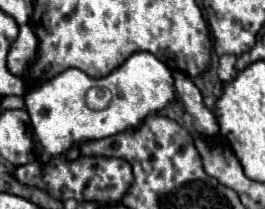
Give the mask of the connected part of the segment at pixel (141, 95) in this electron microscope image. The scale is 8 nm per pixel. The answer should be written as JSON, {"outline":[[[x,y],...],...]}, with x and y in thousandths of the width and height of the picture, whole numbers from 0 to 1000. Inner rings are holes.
{"outline":[[[521,249],[498,258],[453,325],[438,325],[423,354],[355,383],[332,354],[317,354],[294,325],[257,325],[211,373],[136,411],[113,431],[91,469],[98,526],[113,545],[121,622],[136,641],[136,670],[158,699],[151,775],[174,794],[189,766],[204,766],[226,737],[249,737],[279,689],[302,679],[347,679],[415,660],[460,632],[513,632],[543,593],[543,574],[626,507],[672,488],[664,421],[657,421],[657,354],[649,335],[611,306],[589,268],[566,249]],[[340,421],[408,421],[423,440],[423,478],[392,526],[347,526],[325,498],[325,440]]]}

